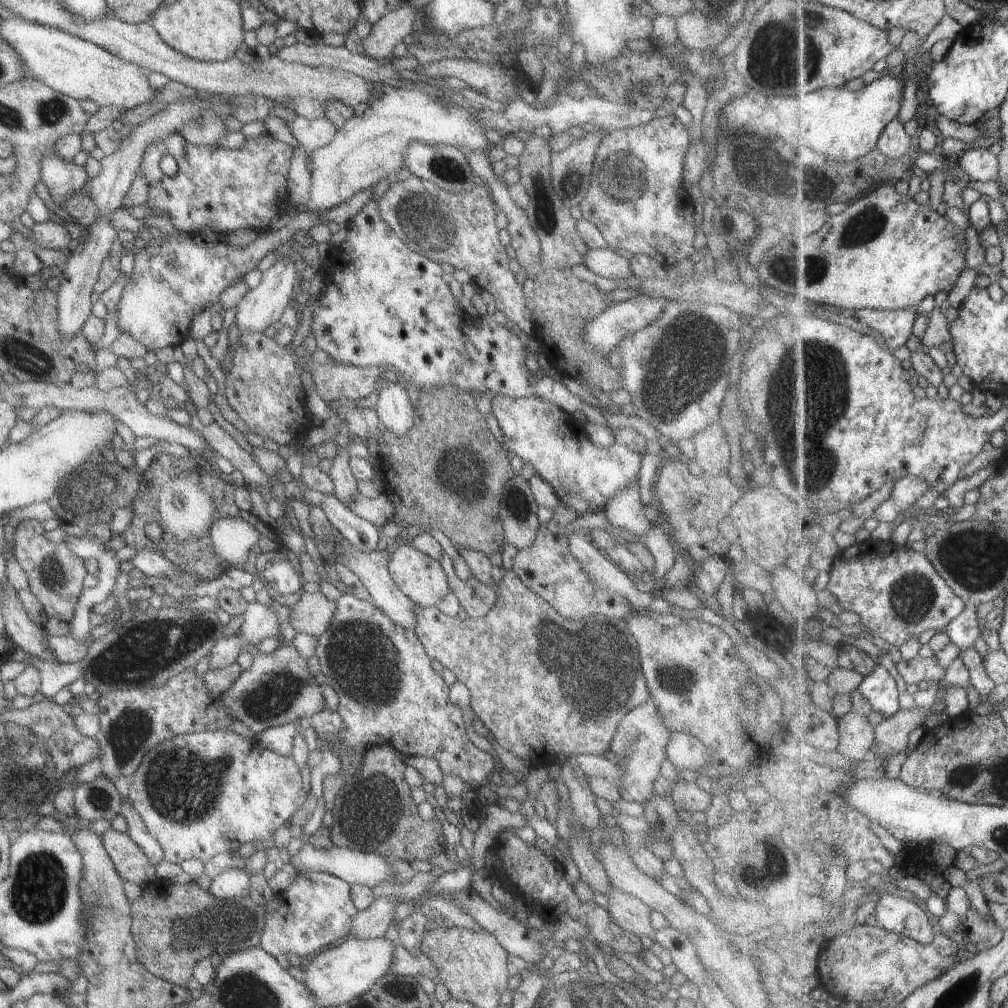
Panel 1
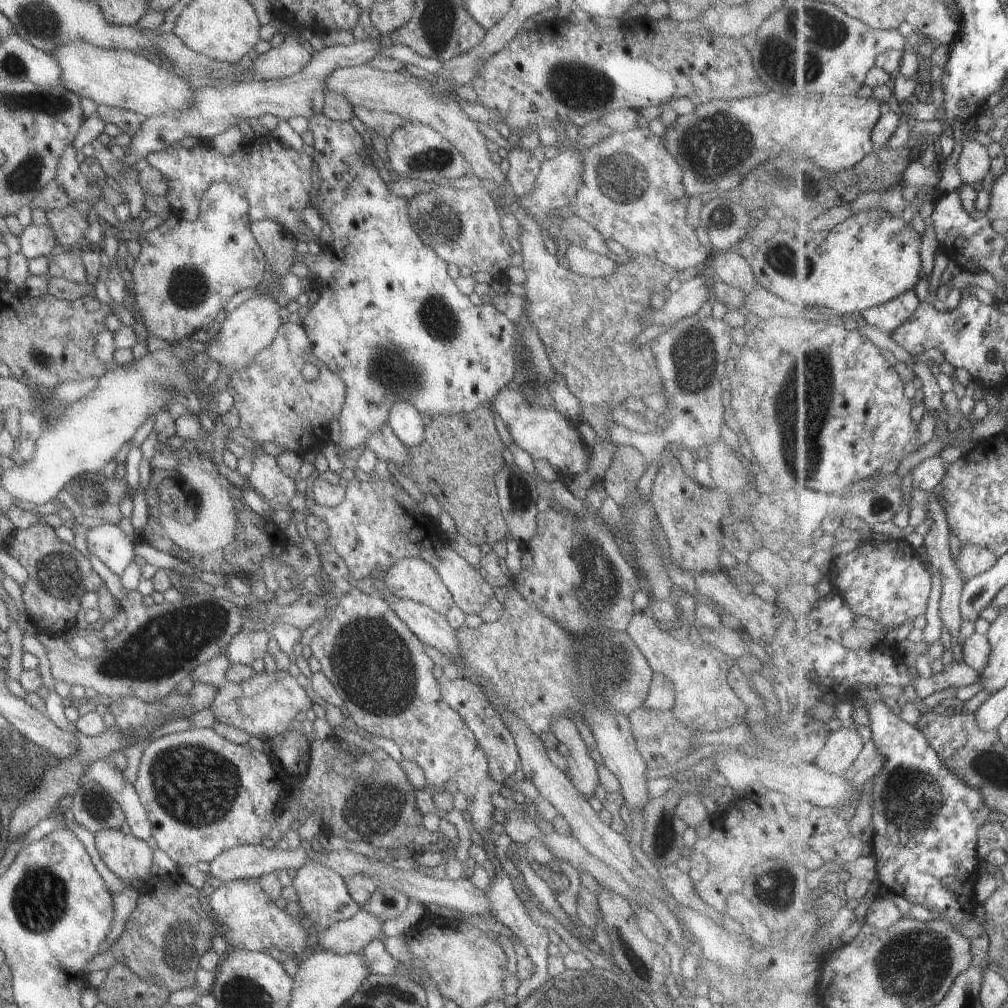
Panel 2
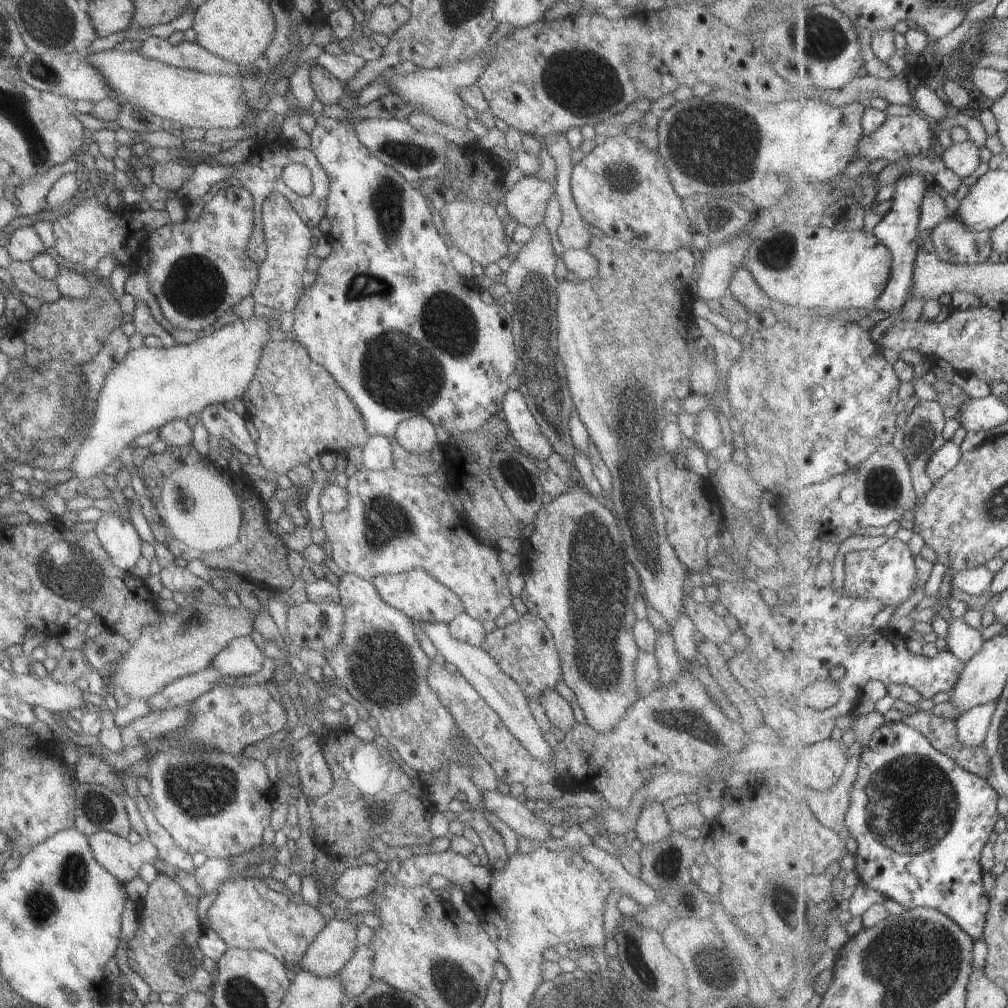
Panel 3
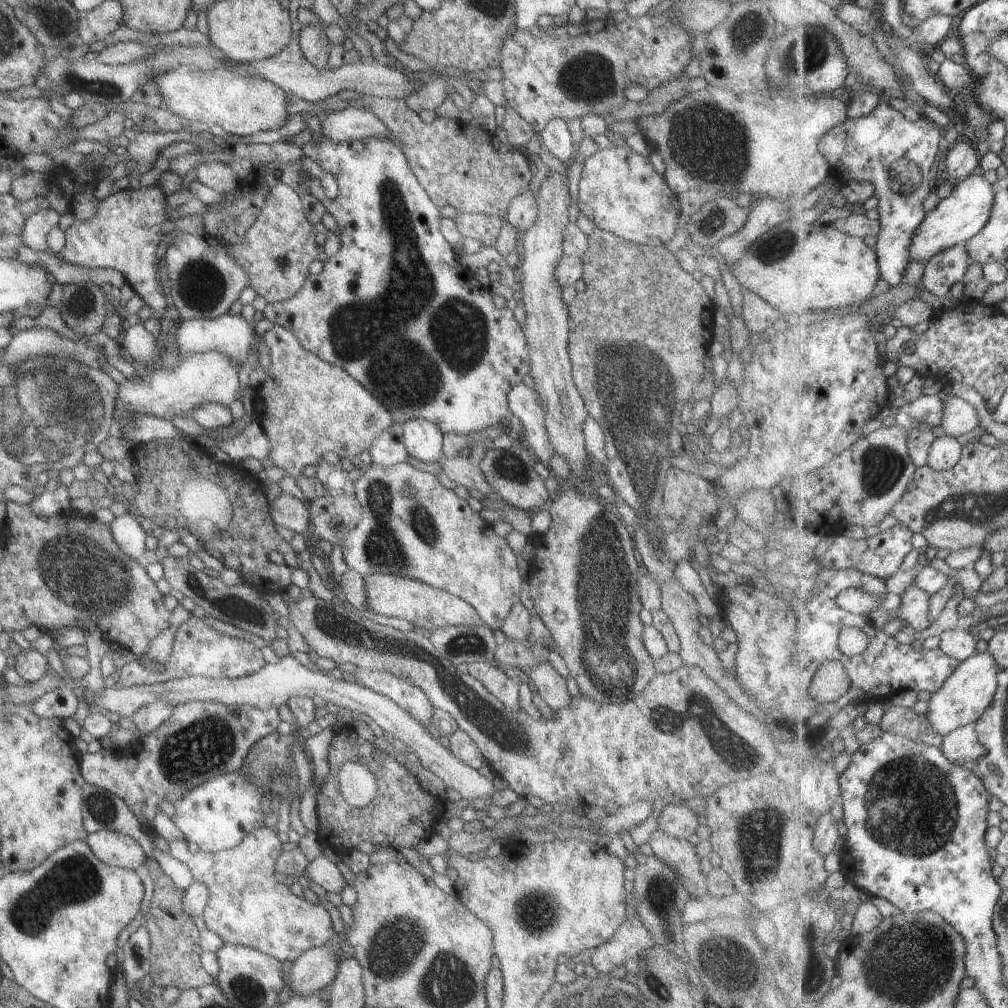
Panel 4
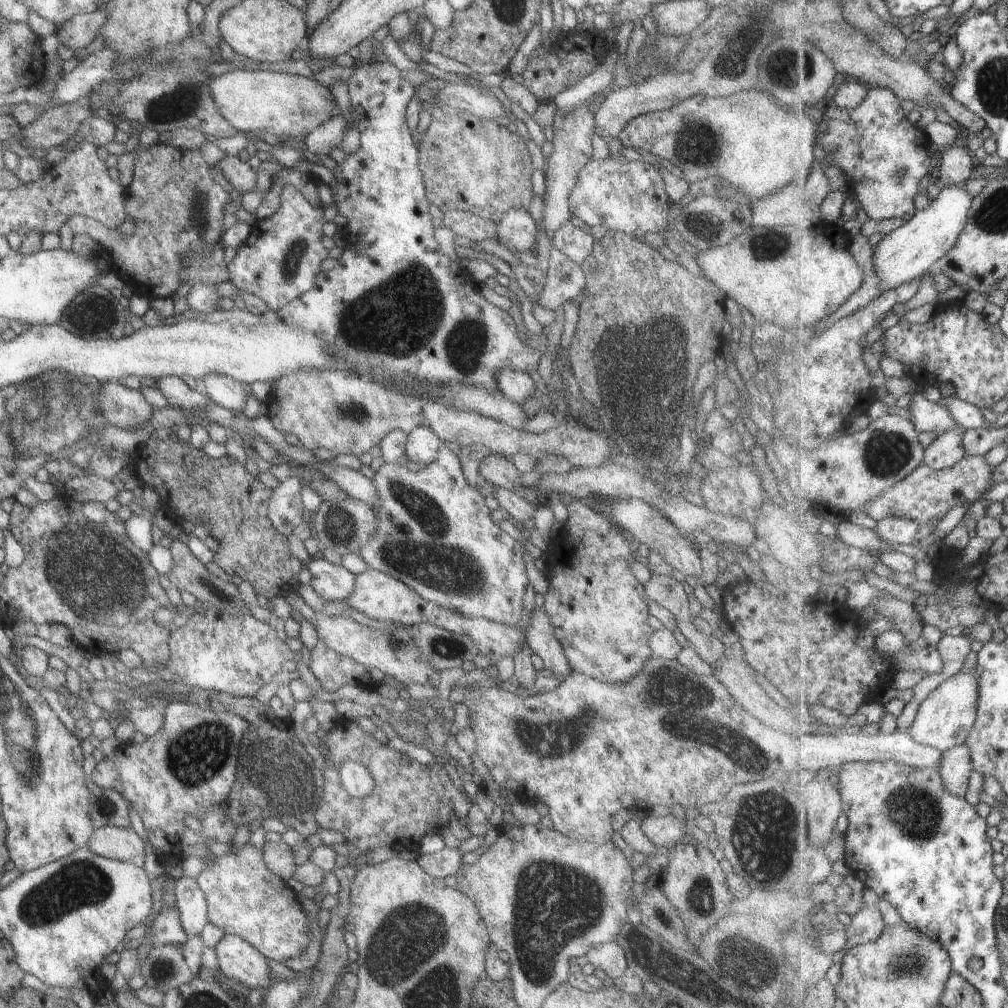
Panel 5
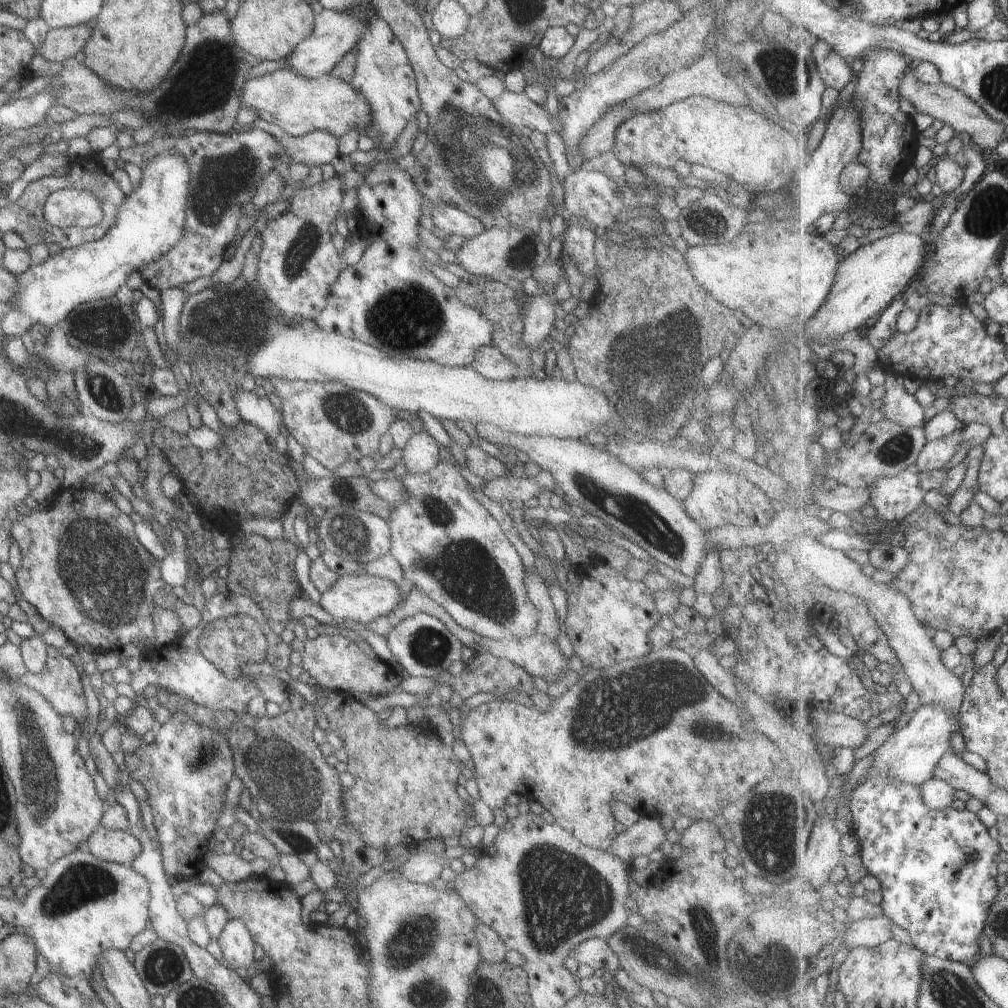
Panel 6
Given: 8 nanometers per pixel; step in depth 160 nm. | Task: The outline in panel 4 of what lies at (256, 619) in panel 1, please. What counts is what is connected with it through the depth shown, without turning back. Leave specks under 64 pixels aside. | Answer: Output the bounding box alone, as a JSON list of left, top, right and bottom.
[115,616,266,687]

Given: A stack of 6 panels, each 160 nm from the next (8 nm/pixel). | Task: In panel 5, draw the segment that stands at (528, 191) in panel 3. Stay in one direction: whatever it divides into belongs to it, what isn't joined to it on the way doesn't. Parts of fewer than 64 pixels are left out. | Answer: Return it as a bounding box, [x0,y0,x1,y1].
[495,208,538,252]

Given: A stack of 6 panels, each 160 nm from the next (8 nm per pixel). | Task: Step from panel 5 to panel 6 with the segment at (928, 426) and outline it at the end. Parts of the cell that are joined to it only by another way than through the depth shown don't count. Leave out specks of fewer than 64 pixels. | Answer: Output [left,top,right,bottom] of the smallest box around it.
[879,371,926,427]

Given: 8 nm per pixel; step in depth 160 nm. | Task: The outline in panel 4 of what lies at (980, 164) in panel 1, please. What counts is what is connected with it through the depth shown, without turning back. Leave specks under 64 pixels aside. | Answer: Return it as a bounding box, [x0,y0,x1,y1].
[944,138,980,183]

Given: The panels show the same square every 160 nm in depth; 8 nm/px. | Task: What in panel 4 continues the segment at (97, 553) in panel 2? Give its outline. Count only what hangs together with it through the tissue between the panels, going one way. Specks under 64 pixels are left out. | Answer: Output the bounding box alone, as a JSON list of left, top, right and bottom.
[108,514,147,561]

